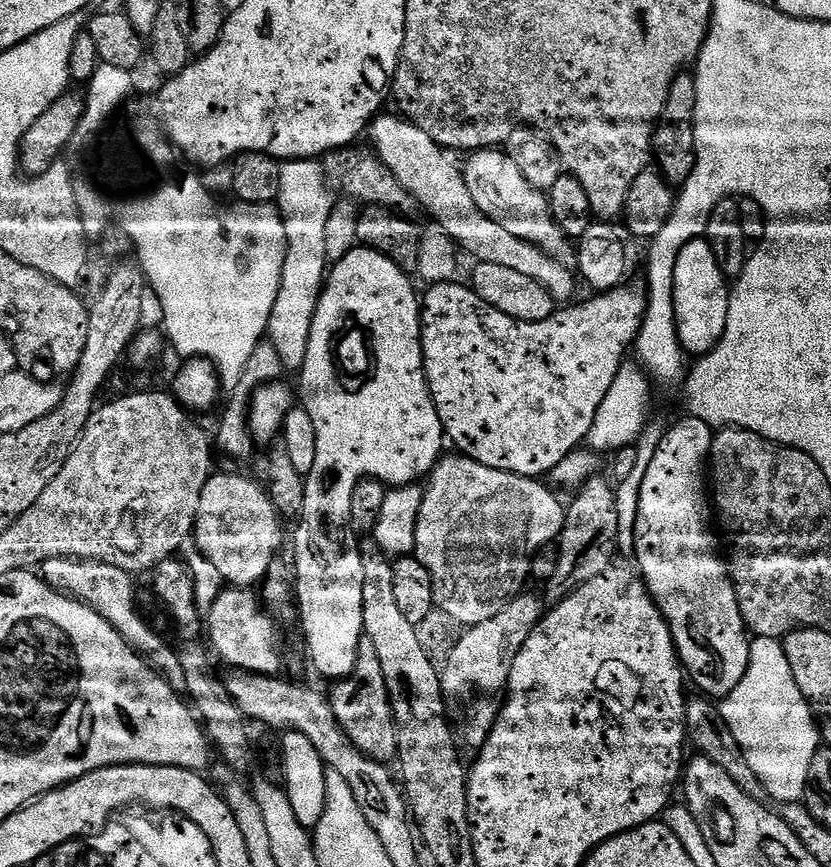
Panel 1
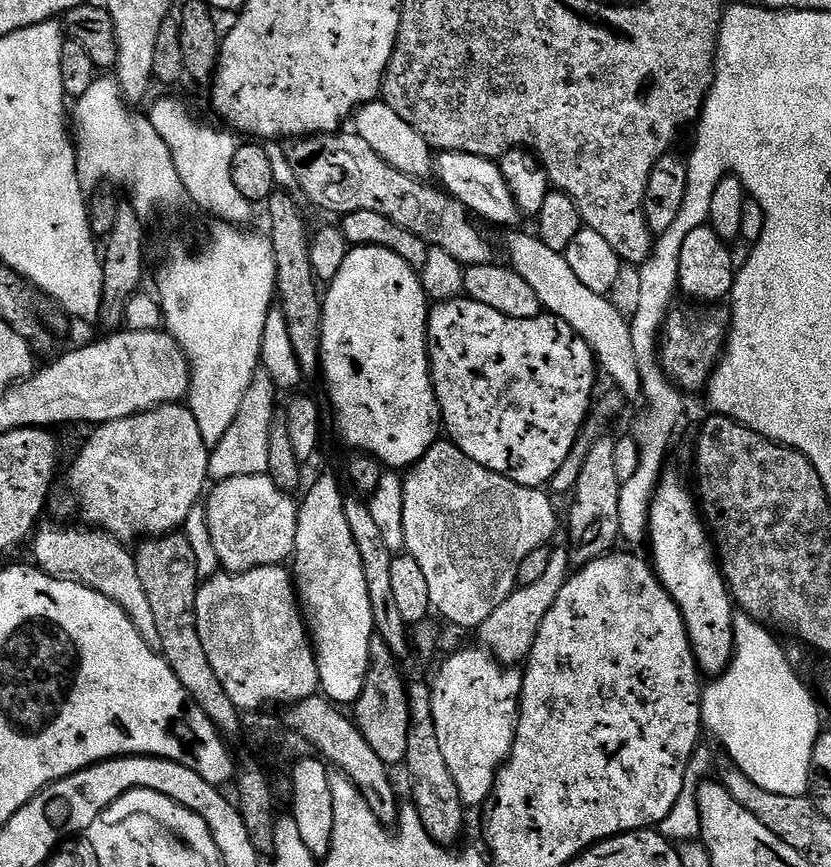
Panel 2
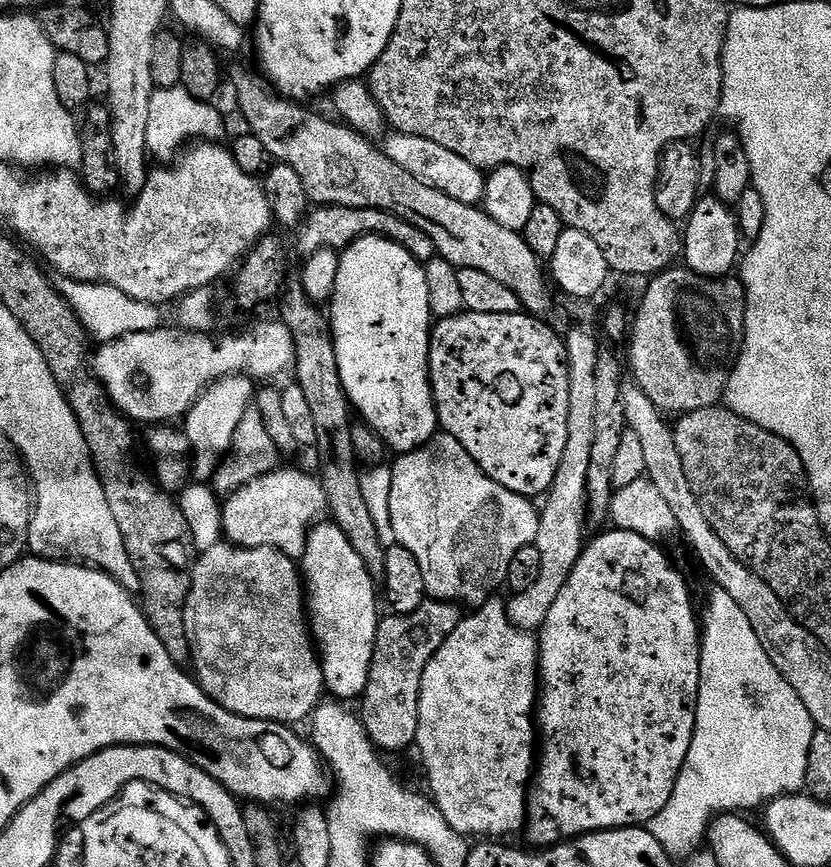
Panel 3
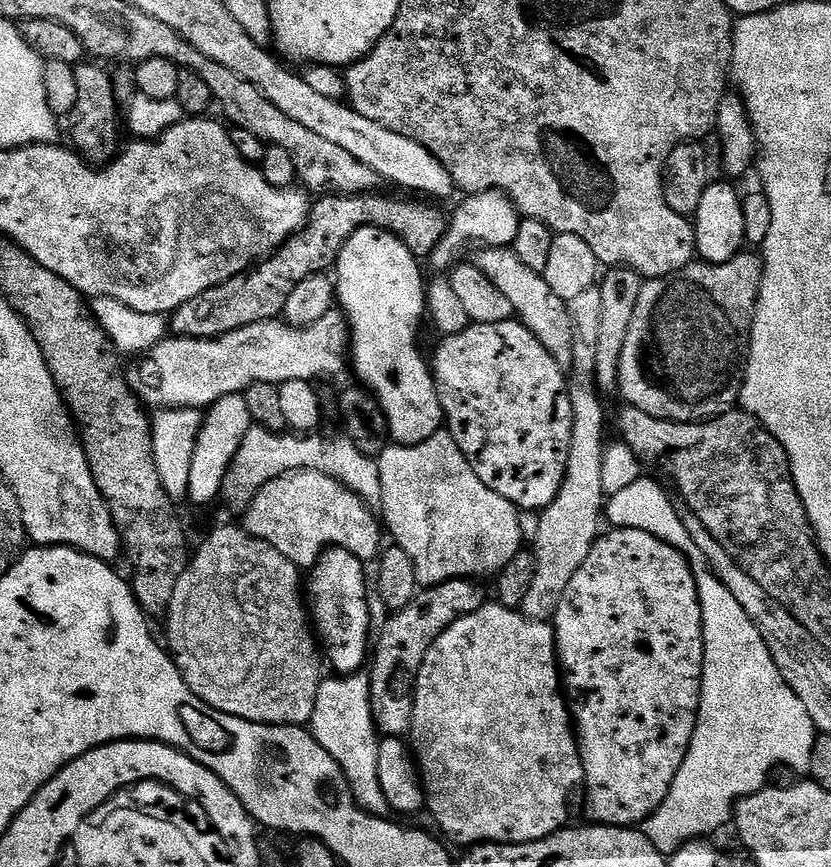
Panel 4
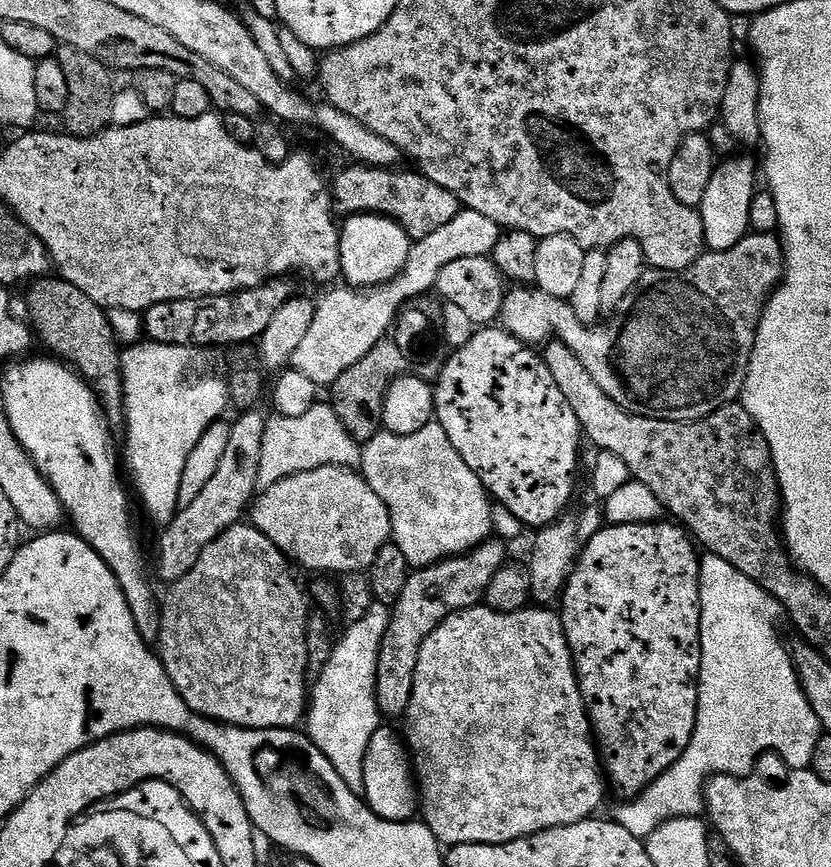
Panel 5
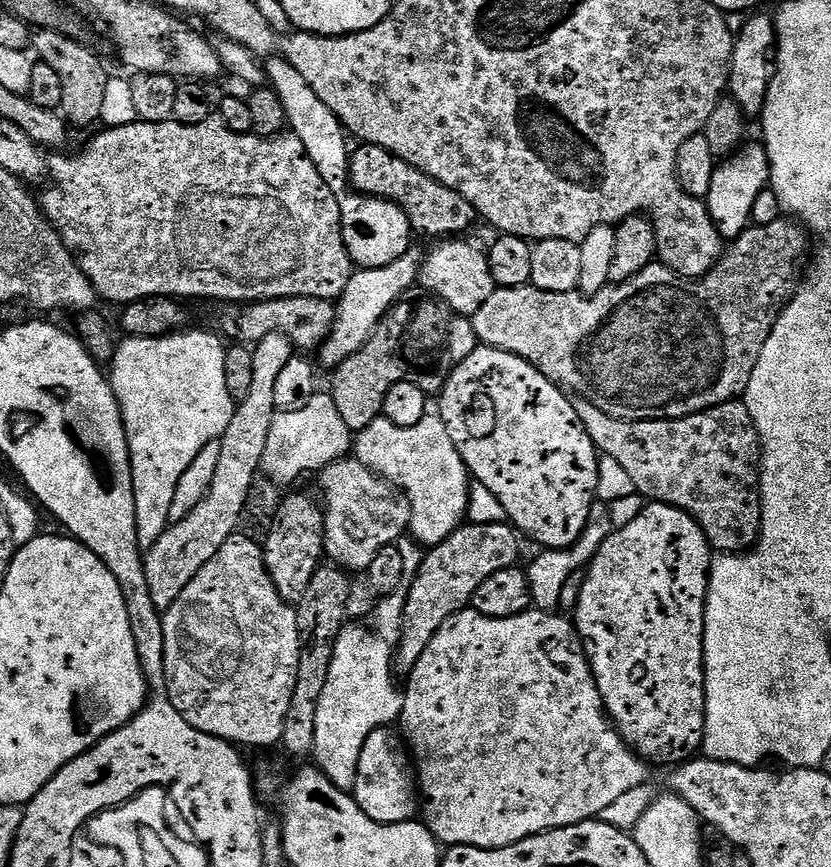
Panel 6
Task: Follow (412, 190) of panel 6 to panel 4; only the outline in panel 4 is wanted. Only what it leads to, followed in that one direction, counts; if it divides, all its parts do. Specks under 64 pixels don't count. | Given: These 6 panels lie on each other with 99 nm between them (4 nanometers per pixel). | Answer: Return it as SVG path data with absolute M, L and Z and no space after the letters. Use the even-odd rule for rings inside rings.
M384 190L362 192L359 196L324 194L313 199L308 209L308 221L295 236L285 240L280 248L242 275L198 294L198 298L190 298L190 302L171 313L171 331L180 338L214 340L239 328L277 319L290 294L294 294L294 286L311 276L327 273L335 265L342 246L363 228L386 230L397 236L417 258L431 257L448 229L448 220L435 208L435 203L420 198L408 199L412 200L387 196Z

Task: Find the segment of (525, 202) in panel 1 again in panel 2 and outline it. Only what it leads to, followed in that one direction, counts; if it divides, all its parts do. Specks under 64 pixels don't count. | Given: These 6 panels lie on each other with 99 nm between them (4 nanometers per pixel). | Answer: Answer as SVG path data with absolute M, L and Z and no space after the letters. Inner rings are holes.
M440 152L434 160L434 172L437 177L440 175L439 183L444 191L464 205L473 217L481 221L489 220L492 224L508 224L504 226L515 225L512 223L521 219L522 213L516 206L516 200L508 189L508 183L497 161L474 154Z

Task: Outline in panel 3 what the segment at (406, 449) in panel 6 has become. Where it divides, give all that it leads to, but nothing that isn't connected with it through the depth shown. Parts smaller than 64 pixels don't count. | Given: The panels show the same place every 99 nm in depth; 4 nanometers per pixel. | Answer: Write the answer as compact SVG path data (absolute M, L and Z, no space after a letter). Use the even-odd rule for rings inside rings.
M437 434L422 447L407 454L397 455L395 459L396 464L391 465L390 522L394 522L396 543L402 545L406 550L410 550L410 554L414 554L414 558L418 558L418 566L422 566L422 578L426 582L427 595L433 600L446 600L450 604L461 606L467 606L467 604L472 604L468 606L479 606L493 599L499 593L496 591L499 588L503 589L506 585L506 570L510 570L510 562L514 562L514 554L518 554L518 550L535 545L536 535L540 529L540 513L537 505L532 505L535 503L527 496L519 496L514 494L514 490L506 490L506 486L498 486L498 482L491 480L480 469L478 462L474 462L474 458L470 458L470 454L466 454L466 450L460 445L458 438L447 434Z

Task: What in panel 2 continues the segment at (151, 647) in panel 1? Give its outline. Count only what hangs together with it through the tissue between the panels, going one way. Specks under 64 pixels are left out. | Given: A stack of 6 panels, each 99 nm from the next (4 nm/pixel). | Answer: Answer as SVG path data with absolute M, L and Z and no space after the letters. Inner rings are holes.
M52 524L44 529L41 527L31 541L32 556L36 559L33 561L42 571L54 578L77 580L80 584L106 594L110 602L118 602L118 606L126 610L130 622L134 622L138 634L142 634L142 638L150 647L159 649L158 625L154 619L150 601L146 599L146 589L138 578L135 555L131 551L127 552L124 549L127 547L108 533L91 526L79 527L63 528L60 524Z

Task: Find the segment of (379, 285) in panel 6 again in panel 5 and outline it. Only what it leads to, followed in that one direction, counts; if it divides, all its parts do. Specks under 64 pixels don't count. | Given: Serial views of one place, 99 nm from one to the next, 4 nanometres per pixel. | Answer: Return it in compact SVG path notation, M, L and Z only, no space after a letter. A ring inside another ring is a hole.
M461 210L446 226L442 226L442 230L434 230L430 238L417 240L409 247L403 272L391 282L367 290L351 286L328 290L333 292L318 300L310 330L306 330L306 338L302 338L298 350L294 350L291 371L306 374L306 378L318 386L331 386L346 374L346 370L350 370L350 366L354 366L354 362L362 362L362 358L373 352L393 331L405 305L427 297L435 289L438 274L442 274L450 262L458 262L458 258L491 257L501 235L500 225L490 222L486 214Z

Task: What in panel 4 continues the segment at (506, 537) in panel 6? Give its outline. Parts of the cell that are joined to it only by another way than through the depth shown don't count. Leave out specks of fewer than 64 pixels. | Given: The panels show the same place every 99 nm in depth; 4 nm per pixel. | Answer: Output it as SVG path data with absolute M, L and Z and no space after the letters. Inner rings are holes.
M447 580L445 584L433 584L431 586L425 587L423 590L417 591L416 596L410 603L408 603L403 610L400 612L391 613L387 618L388 621L384 624L384 629L380 632L380 637L375 637L374 640L374 651L370 656L370 668L372 664L372 672L370 671L370 694L372 695L372 717L376 720L376 727L385 737L388 738L404 738L409 735L412 731L412 715L414 714L414 698L416 697L416 675L418 670L422 666L422 662L426 658L426 654L430 650L432 643L438 639L439 636L447 630L449 626L456 621L460 616L465 616L466 614L474 614L474 610L481 608L486 602L486 596L484 592L479 588L479 583L473 582L472 580Z

